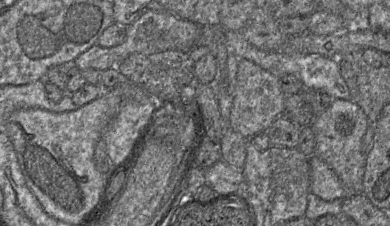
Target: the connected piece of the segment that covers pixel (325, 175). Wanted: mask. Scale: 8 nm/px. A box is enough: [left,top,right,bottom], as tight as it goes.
[309,156,353,201]

